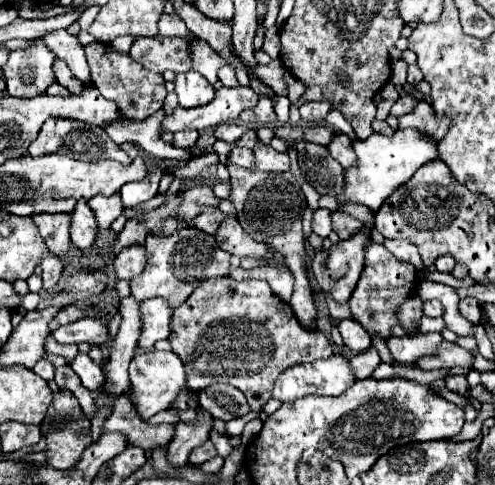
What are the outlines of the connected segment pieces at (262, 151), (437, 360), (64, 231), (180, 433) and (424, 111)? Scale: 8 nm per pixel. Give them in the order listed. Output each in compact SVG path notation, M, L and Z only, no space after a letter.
M257 141L253 147L253 157L253 171L289 171L289 155L275 151L263 141Z
M443 341L439 347L439 353L433 357L423 357L417 361L417 367L423 371L433 371L433 369L453 369L453 367L463 367L463 369L473 369L473 355L455 345Z
M65 213L55 215L35 215L35 225L39 227L39 233L47 245L49 251L63 257L71 249L71 237L69 237L69 221L71 217Z
M201 411L197 415L195 425L177 423L175 425L175 437L169 443L167 449L167 461L171 467L183 467L189 461L189 453L203 445L209 439L209 431L213 427L213 417L207 411Z
M418 101L413 113L407 113L399 119L399 129L417 129L419 133L427 135L433 143L441 141L449 129L449 119L435 119L435 113L429 103Z

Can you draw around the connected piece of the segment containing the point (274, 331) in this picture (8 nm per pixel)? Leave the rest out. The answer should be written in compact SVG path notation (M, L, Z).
M213 277L213 281L201 283L189 295L189 301L185 301L185 305L179 305L175 309L169 343L173 353L177 353L185 365L189 389L205 389L211 383L225 381L241 389L251 409L257 411L261 411L263 405L271 399L271 387L279 377L279 373L283 373L287 367L315 359L327 359L333 355L333 347L325 337L325 333L301 329L291 305L273 295L267 281L257 279L235 281L231 277Z

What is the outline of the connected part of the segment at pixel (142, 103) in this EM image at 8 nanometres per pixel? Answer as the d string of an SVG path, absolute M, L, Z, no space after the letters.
M99 41L89 43L85 47L85 55L87 55L89 69L91 69L93 85L99 89L99 93L105 99L117 103L117 109L125 119L143 121L161 109L163 99L167 95L167 89L165 89L165 81L159 73L145 71L139 63L129 61L127 53L117 53L111 45L99 43Z

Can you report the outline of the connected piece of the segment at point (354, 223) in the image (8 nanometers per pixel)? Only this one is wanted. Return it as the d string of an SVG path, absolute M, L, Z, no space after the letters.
M333 211L331 213L331 219L333 219L333 231L339 235L339 239L349 239L359 229L363 229L363 223L361 221L353 219L351 215L347 215L343 211Z

